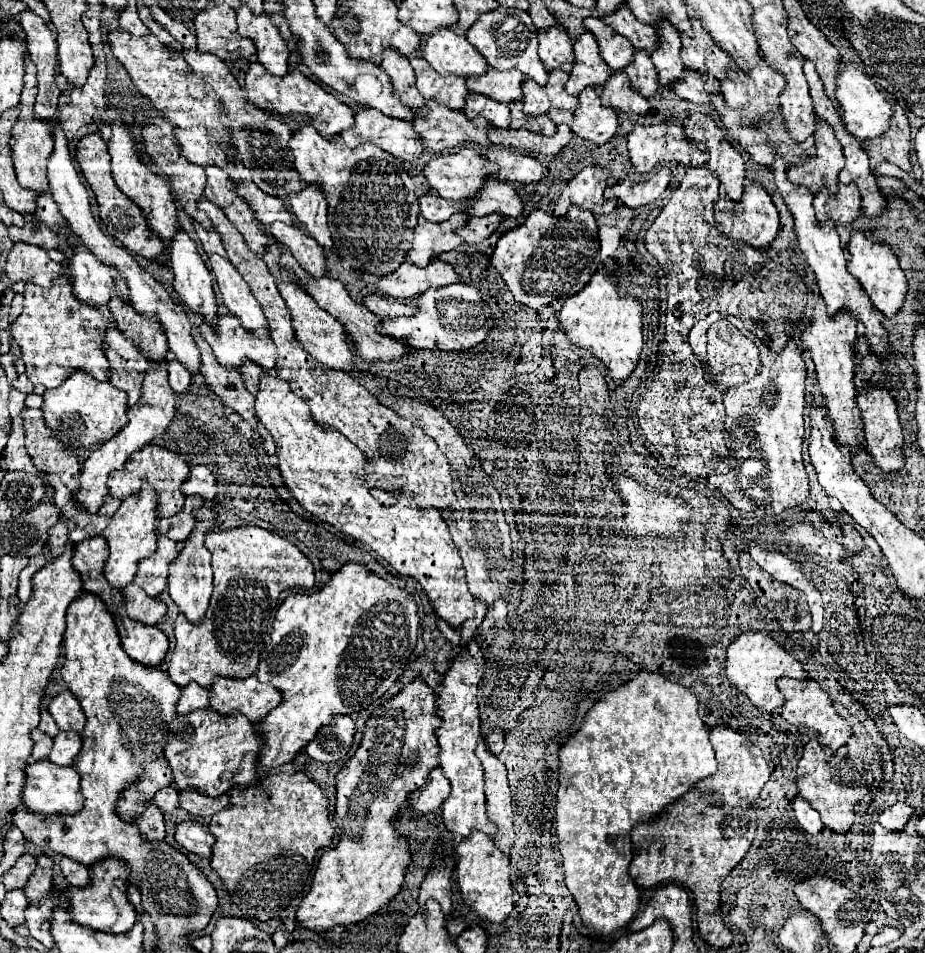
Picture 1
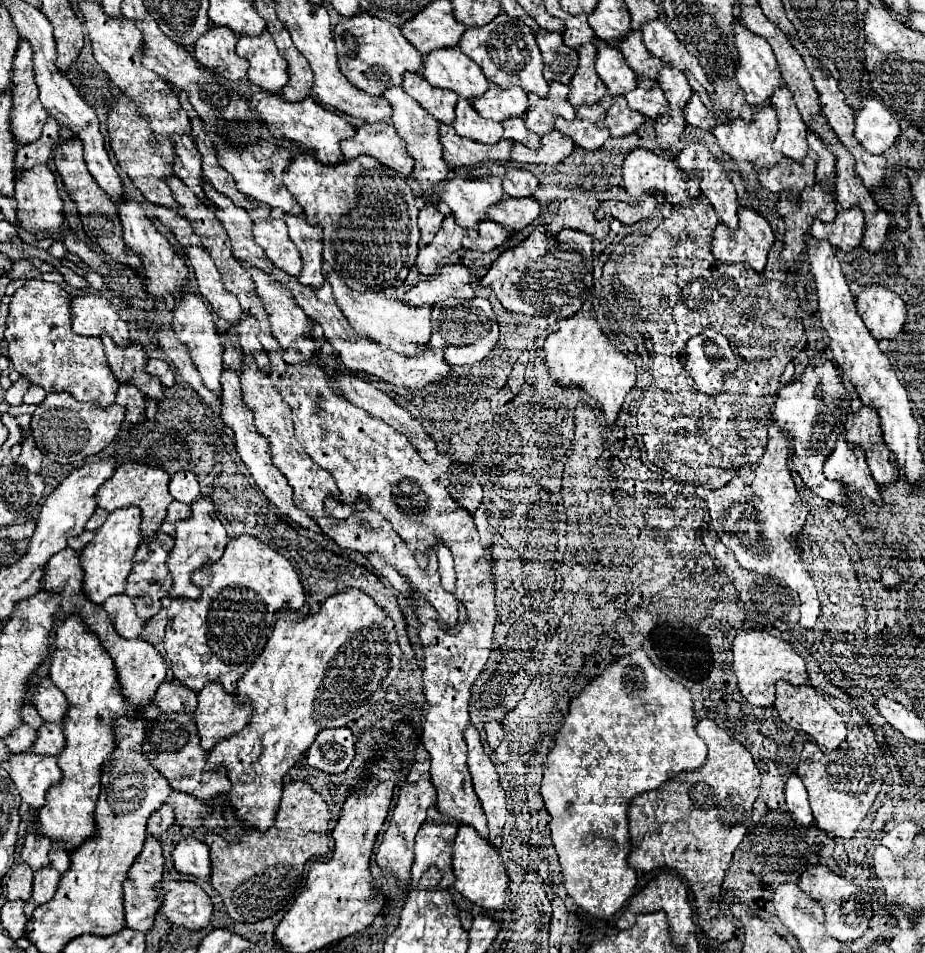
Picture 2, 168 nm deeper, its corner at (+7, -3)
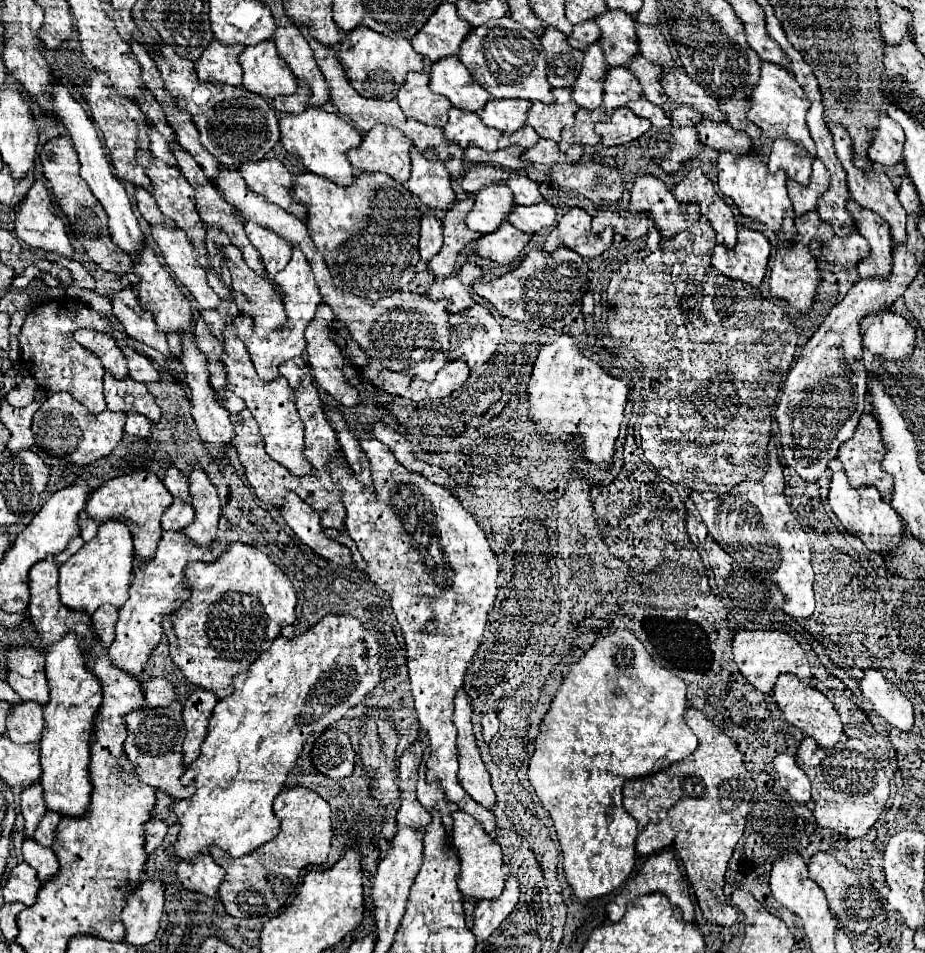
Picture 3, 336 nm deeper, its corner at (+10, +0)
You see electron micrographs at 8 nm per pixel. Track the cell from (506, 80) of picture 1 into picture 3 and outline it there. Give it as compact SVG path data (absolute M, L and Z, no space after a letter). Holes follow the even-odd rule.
M493 98L477 114L487 126L493 126L501 132L515 132L519 126L525 124L525 114L529 106L531 102L521 98L511 98L511 100Z

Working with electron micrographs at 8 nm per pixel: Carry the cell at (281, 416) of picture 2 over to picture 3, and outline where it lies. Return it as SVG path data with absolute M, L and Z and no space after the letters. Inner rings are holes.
M227 324L227 328L223 330L223 336L225 336L225 346L223 346L221 362L225 364L225 370L227 370L229 390L245 400L247 408L251 410L253 418L257 420L259 430L265 436L265 450L267 450L267 454L275 462L283 464L291 474L309 474L313 468L303 456L303 450L305 450L305 444L303 444L303 422L301 422L301 418L297 414L293 390L289 388L287 378L281 376L281 378L277 378L273 382L263 382L257 376L255 368L253 368L253 362L249 358L249 352L247 352L243 340L235 334L235 326L233 324Z

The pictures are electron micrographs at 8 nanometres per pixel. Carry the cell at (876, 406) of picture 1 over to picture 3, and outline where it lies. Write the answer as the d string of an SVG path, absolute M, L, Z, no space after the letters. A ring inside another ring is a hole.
M863 414L855 428L855 434L839 446L839 460L853 486L875 486L881 496L893 492L891 476L881 468L883 444L879 436L877 420L871 414Z

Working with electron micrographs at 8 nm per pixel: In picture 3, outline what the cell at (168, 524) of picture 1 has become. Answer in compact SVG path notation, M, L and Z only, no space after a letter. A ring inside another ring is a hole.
M173 500L173 504L163 512L161 526L163 526L163 530L183 530L187 524L191 524L193 518L195 518L195 514L193 514L191 504Z

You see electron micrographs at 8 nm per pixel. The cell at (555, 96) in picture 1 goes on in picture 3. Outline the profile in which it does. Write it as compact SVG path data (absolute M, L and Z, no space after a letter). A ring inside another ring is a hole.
M553 88L553 96L555 104L533 102L527 112L527 124L533 126L541 138L559 142L561 128L571 126L575 122L575 112L579 106L571 100L569 88Z

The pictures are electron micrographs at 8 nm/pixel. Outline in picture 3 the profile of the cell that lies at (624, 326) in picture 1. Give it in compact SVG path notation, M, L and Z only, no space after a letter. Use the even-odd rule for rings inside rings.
M561 334L553 344L541 346L535 360L529 380L529 410L531 418L539 424L539 434L547 442L581 438L585 458L591 462L609 462L623 422L627 392L629 382L605 372L597 362L583 356L573 336Z

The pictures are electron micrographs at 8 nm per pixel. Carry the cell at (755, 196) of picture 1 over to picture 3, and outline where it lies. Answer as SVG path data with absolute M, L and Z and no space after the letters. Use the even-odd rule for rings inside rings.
M741 226L735 248L717 244L711 254L711 264L729 278L739 278L751 286L759 286L765 276L771 244L763 232Z

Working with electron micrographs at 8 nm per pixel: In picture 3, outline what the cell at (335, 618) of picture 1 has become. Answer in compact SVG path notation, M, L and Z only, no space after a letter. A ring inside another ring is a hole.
M327 614L307 632L285 638L277 636L267 652L263 652L247 672L233 678L235 692L213 710L209 732L201 746L199 758L187 766L183 784L193 784L197 792L189 800L173 804L181 822L181 832L175 844L179 860L207 852L209 846L219 846L233 858L253 852L279 832L279 820L273 812L273 800L281 792L287 774L293 770L303 744L317 732L325 732L339 722L347 710L359 706L381 682L379 642L355 616Z

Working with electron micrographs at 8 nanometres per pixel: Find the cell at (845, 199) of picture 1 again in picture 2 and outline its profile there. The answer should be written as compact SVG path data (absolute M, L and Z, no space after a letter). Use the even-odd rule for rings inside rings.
M852 207L848 211L840 211L836 221L830 225L824 225L816 219L810 235L814 235L814 239L826 239L834 249L848 253L862 243L862 227L864 213L858 207Z

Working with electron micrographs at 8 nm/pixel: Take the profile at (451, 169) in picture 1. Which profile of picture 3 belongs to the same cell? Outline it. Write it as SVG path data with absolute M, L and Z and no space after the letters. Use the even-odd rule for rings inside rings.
M491 184L471 194L473 208L467 214L467 226L475 232L487 234L499 228L513 208L513 196L507 184Z

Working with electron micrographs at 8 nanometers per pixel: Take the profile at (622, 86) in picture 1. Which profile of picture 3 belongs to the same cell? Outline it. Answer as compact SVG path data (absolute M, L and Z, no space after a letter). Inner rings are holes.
M617 108L611 114L609 122L599 122L595 125L595 131L601 137L603 146L617 146L617 144L627 144L641 134L645 134L651 128L649 120L643 120L635 116L629 108Z

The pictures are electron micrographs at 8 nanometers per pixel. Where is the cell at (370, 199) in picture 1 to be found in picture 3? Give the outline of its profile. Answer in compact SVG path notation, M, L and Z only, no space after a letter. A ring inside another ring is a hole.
M303 172L293 180L291 196L307 206L307 228L311 232L311 240L325 258L335 286L341 286L343 292L379 300L411 282L419 262L419 222L425 212L417 208L413 194L407 192L403 184L383 172L359 172L349 186L337 186L329 178Z

